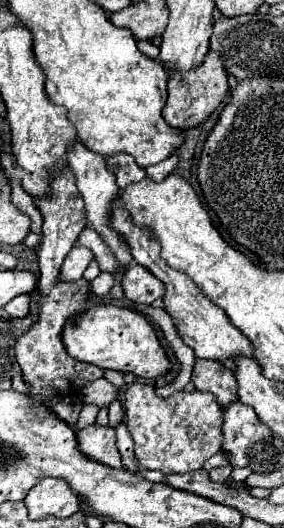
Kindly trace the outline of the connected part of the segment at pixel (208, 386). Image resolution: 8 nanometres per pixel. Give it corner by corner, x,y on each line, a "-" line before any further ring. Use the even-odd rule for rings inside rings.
197,359
191,383
199,391
211,391
221,407
227,407
237,399
237,381
233,371
217,361

